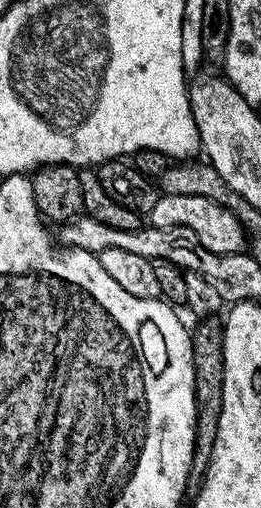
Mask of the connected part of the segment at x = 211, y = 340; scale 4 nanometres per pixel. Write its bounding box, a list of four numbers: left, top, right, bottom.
[190,320,224,492]

